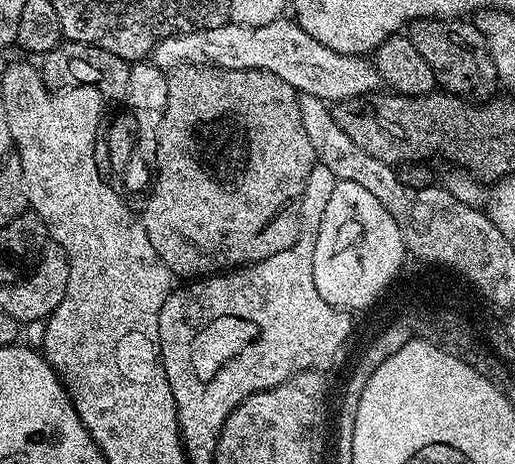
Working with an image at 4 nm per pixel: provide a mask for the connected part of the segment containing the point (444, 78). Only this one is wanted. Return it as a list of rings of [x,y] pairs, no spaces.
[[[464,17],[416,19],[407,28],[406,34],[414,49],[422,53],[422,61],[430,65],[437,84],[448,94],[461,95],[469,101],[487,101],[497,94],[498,80],[494,61],[475,22]]]

